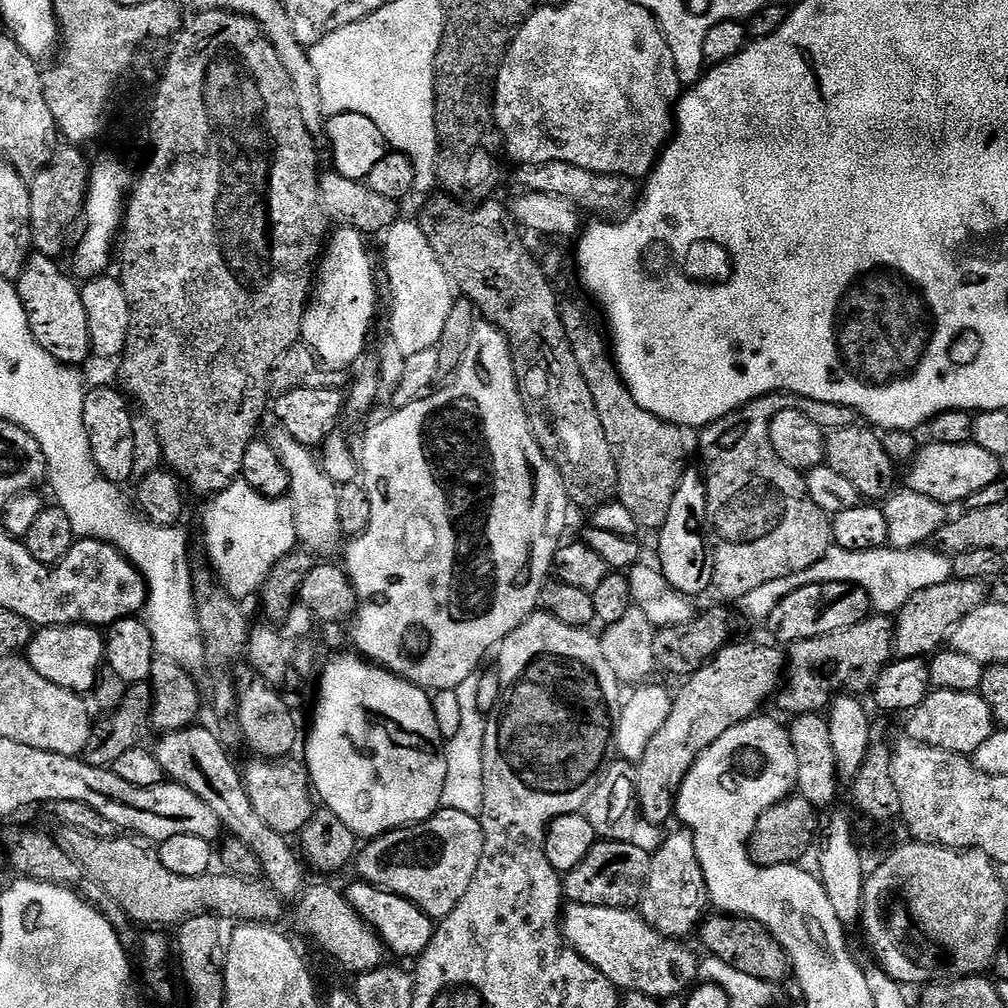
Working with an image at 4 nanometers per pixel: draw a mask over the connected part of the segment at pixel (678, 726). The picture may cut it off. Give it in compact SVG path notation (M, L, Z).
M729 642L713 660L681 683L684 685L672 709L669 712L667 709L662 726L656 729L654 738L650 738L636 768L636 799L639 815L643 819L645 816L652 824L664 824L668 819L671 821L678 785L697 756L722 738L726 730L751 720L768 699L768 703L773 699L778 681L786 672L785 653L776 648L768 644Z

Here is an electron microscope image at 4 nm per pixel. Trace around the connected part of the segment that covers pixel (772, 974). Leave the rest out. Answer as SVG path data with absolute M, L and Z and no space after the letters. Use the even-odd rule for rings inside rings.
M712 914L699 925L698 937L704 943L704 948L709 957L716 957L728 963L734 970L750 974L753 978L775 982L783 982L790 976L790 961L786 950L762 926L762 922L752 920L748 916L734 916L731 914Z

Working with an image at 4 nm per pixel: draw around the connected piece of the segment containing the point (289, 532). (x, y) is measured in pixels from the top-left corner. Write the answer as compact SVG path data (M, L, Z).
M241 478L225 492L217 492L209 504L212 505L204 512L207 563L232 597L255 597L266 583L273 566L297 547L292 501L263 496Z

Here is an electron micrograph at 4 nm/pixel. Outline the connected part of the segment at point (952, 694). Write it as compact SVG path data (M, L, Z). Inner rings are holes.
M933 690L914 711L907 713L908 730L906 736L919 744L928 744L932 748L945 748L959 756L968 756L976 752L986 738L994 731L990 706L979 692L955 692L954 690Z

